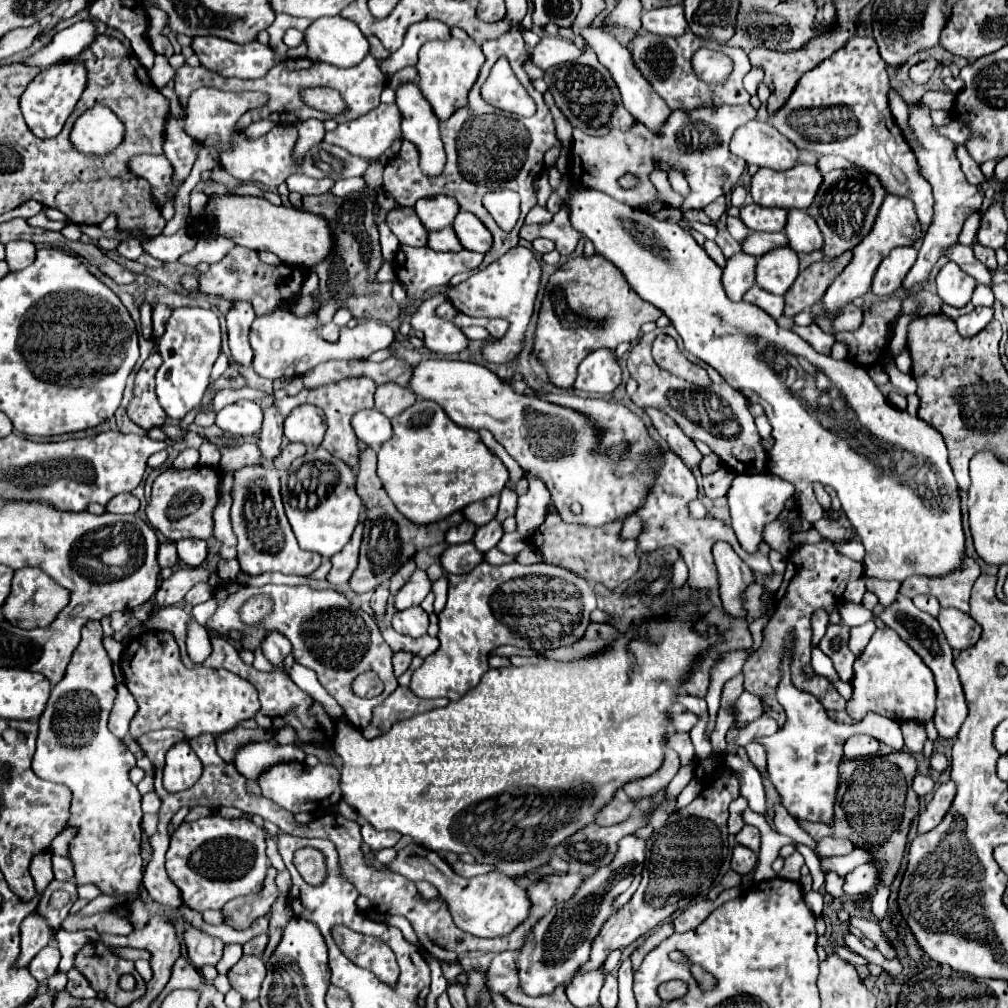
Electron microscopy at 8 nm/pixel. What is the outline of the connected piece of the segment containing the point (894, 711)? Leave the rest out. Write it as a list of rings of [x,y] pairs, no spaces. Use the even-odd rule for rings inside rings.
[[[875,630],[863,654],[855,660],[853,698],[847,702],[851,718],[861,720],[869,710],[895,718],[925,722],[935,714],[935,680],[925,662],[893,630]]]

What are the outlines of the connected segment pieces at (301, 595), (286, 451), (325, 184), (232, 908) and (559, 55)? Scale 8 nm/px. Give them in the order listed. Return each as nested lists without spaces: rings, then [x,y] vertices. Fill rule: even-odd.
[[[227,584],[223,588],[215,588],[213,598],[217,600],[217,610],[205,624],[205,628],[213,636],[229,638],[229,632],[237,630],[241,632],[241,640],[239,640],[241,648],[255,652],[261,646],[263,638],[271,634],[273,630],[283,634],[293,646],[295,662],[311,668],[317,674],[321,686],[339,702],[345,718],[357,730],[363,730],[371,722],[373,708],[377,708],[399,686],[397,678],[393,676],[393,666],[391,666],[393,650],[383,640],[377,622],[361,608],[355,610],[351,602],[345,598],[345,594],[337,590],[315,590],[309,586],[277,586],[277,584],[267,584],[263,588],[251,588],[251,586],[239,584],[239,590],[237,590],[237,584]],[[255,594],[271,594],[275,600],[271,618],[267,618],[261,624],[263,632],[259,628],[257,630],[247,628],[239,620],[241,604]],[[367,670],[377,672],[385,684],[385,690],[377,698],[369,698],[369,700],[355,696],[351,690],[353,680]]]
[[[289,442],[287,446],[283,446],[283,450],[281,450],[281,454],[279,454],[279,458],[275,460],[275,468],[279,470],[279,472],[283,472],[295,458],[299,458],[299,456],[303,456],[307,452],[307,448],[305,446],[299,446],[299,444],[293,444],[293,442]]]
[[[291,174],[287,178],[289,192],[299,192],[301,196],[305,196],[305,194],[327,194],[327,192],[331,192],[333,184],[335,182],[331,178],[315,180],[315,178],[309,178],[309,176],[303,176],[303,174]]]
[[[269,868],[267,878],[265,878],[265,886],[259,894],[231,900],[223,908],[227,924],[231,924],[233,928],[247,928],[255,918],[265,916],[269,912],[269,908],[273,906],[273,902],[277,900],[277,894],[279,894],[279,890],[275,886],[275,876],[277,876],[277,870]]]
[[[543,36],[539,40],[539,44],[535,46],[531,58],[533,58],[535,66],[539,66],[541,70],[547,70],[549,66],[571,62],[579,54],[581,54],[581,50],[573,42],[563,40],[559,36]]]

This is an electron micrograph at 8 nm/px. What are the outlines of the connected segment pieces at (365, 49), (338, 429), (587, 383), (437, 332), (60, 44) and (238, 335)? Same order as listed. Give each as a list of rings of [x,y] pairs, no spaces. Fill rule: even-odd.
[[[327,16],[311,22],[303,32],[307,58],[329,62],[339,68],[355,66],[369,54],[369,42],[355,22],[341,16]]]
[[[347,378],[343,382],[335,382],[335,386],[327,386],[327,390],[301,390],[297,396],[289,396],[283,400],[275,400],[275,408],[279,414],[289,414],[293,408],[301,404],[313,404],[319,406],[325,412],[327,418],[327,434],[325,440],[321,442],[323,448],[327,448],[331,454],[337,454],[343,462],[347,462],[351,468],[357,468],[359,462],[359,446],[357,446],[357,436],[351,428],[351,418],[355,412],[361,408],[373,408],[373,392],[375,392],[375,382],[371,378]]]
[[[595,350],[579,364],[573,388],[589,394],[611,394],[621,384],[621,374],[615,350]]]
[[[435,294],[433,298],[425,300],[413,314],[411,314],[411,326],[425,336],[425,346],[431,352],[437,354],[457,354],[467,348],[465,334],[453,324],[435,314],[433,308],[441,304],[445,298],[441,294]]]
[[[91,20],[75,22],[73,26],[57,32],[45,48],[27,56],[23,64],[33,68],[49,68],[55,62],[61,62],[63,58],[73,58],[79,52],[83,52],[93,42],[93,38],[95,38],[95,28]]]
[[[235,302],[233,310],[229,310],[225,320],[227,320],[231,356],[239,366],[249,368],[253,360],[253,350],[249,346],[249,328],[255,320],[255,312],[245,302]]]

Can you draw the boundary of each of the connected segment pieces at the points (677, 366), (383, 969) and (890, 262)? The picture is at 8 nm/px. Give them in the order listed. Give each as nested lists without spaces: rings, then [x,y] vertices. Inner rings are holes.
[[[659,334],[653,342],[653,358],[655,362],[663,368],[663,370],[669,370],[671,374],[687,380],[687,382],[693,382],[697,386],[711,386],[711,380],[707,376],[707,372],[699,366],[699,364],[693,364],[691,360],[685,358],[685,354],[677,348],[675,340],[667,334]]]
[[[335,926],[332,931],[335,943],[354,964],[366,966],[387,984],[395,984],[399,978],[399,966],[393,950],[377,936],[365,936],[345,926]]]
[[[913,246],[891,250],[877,268],[877,274],[873,278],[873,288],[871,288],[873,294],[877,298],[887,298],[895,290],[899,290],[903,278],[907,276],[915,260],[917,260],[917,250]]]

